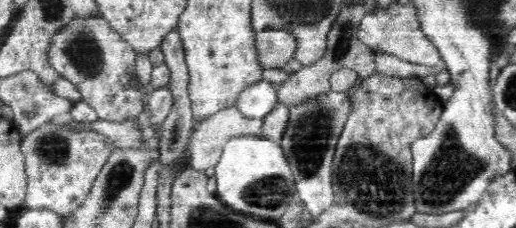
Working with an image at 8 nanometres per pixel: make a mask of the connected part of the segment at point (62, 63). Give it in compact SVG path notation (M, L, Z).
M106 20L91 21L90 23L74 23L69 30L62 31L62 35L54 38L53 66L65 76L67 81L78 86L84 100L91 105L102 120L112 123L134 122L144 115L146 103L152 99L153 87L151 83L146 89L139 83L136 75L136 51L123 41L110 27Z

